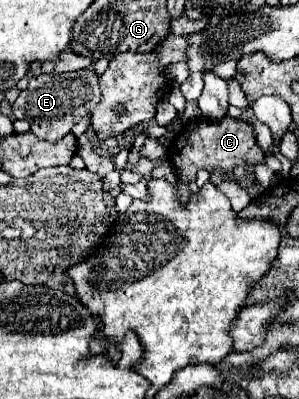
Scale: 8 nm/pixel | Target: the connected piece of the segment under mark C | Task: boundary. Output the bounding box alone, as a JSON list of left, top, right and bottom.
[167,118,263,204]

